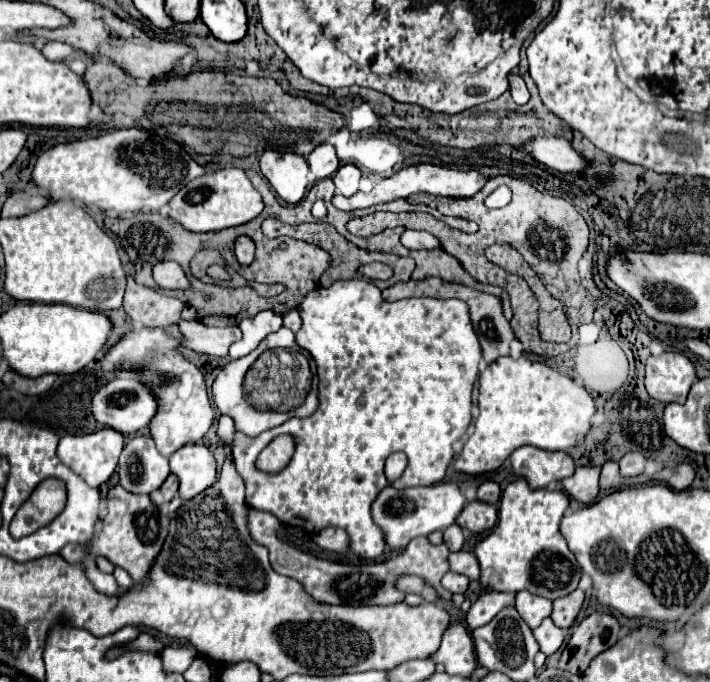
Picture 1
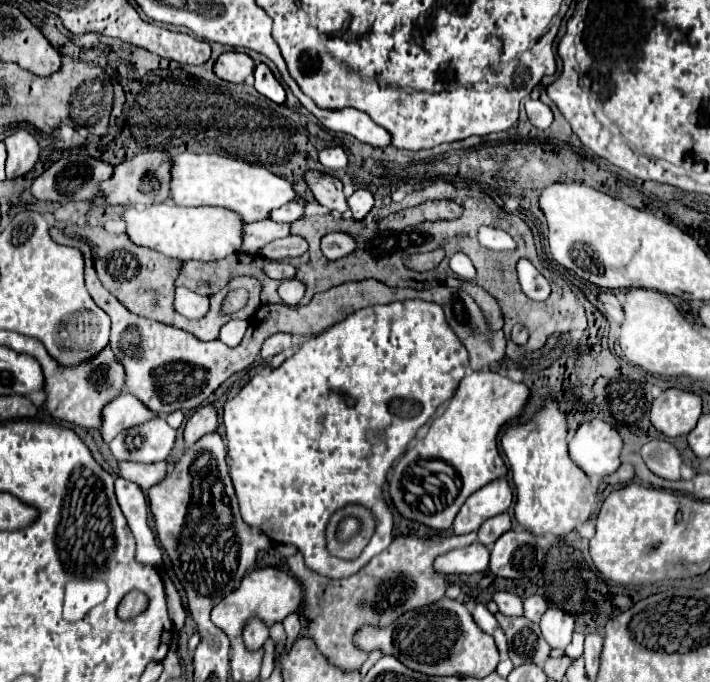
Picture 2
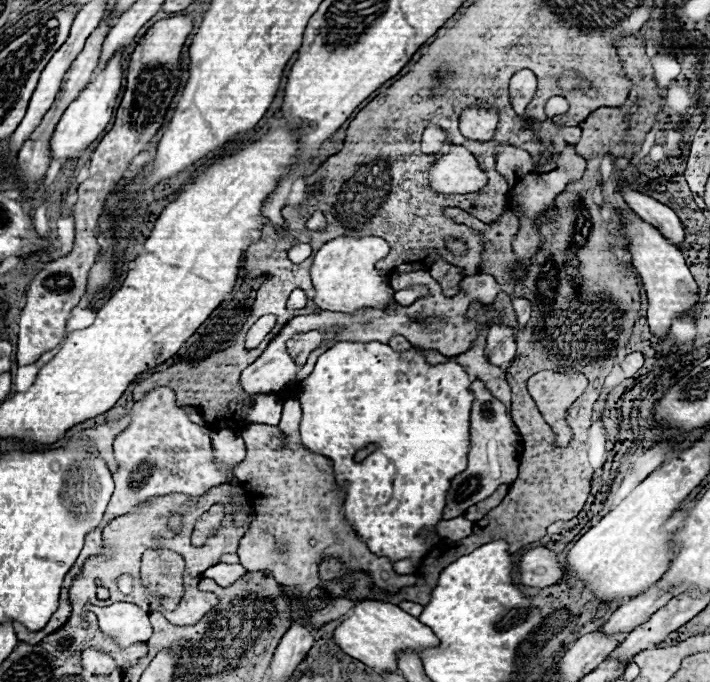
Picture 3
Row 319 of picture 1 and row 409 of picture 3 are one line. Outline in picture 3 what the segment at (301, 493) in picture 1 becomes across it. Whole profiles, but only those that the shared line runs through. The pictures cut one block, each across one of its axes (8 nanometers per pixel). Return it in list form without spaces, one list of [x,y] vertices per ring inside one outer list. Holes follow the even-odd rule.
[[[338,342],[330,350],[326,350],[324,354],[320,354],[320,358],[318,358],[312,374],[302,380],[302,392],[298,396],[300,406],[302,406],[302,424],[300,424],[302,444],[308,450],[320,452],[322,456],[328,456],[334,462],[334,472],[336,472],[338,484],[346,488],[344,514],[348,516],[348,520],[352,520],[356,532],[362,536],[362,540],[368,544],[368,548],[372,552],[376,552],[378,556],[388,556],[392,562],[404,560],[404,558],[412,558],[416,564],[420,564],[424,560],[424,556],[430,552],[432,546],[428,546],[428,542],[424,542],[420,538],[420,528],[424,528],[424,526],[430,528],[438,520],[442,520],[442,510],[444,510],[444,502],[446,502],[444,496],[446,496],[448,484],[450,484],[452,476],[456,476],[456,472],[462,472],[466,468],[468,424],[470,424],[470,406],[472,406],[470,384],[472,384],[472,378],[464,372],[464,368],[454,358],[448,358],[446,364],[428,366],[426,360],[424,360],[424,356],[420,356],[416,350],[394,352],[392,348],[388,348],[386,344],[380,344],[380,342],[366,342],[366,344],[360,344],[360,342]],[[368,444],[378,444],[378,450],[374,450],[372,454],[368,454],[362,462],[356,462],[354,454],[358,450],[366,448]]]

